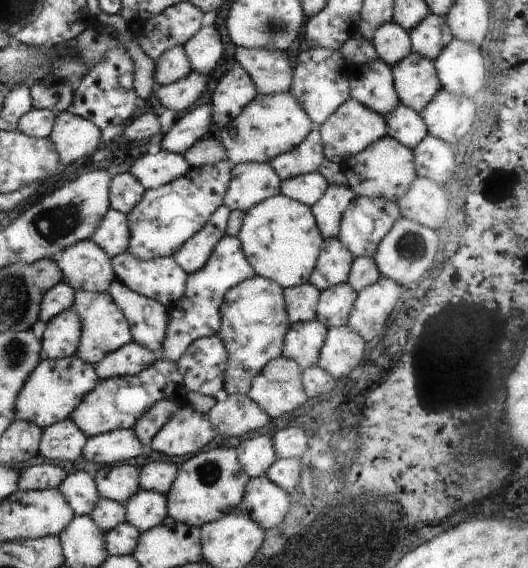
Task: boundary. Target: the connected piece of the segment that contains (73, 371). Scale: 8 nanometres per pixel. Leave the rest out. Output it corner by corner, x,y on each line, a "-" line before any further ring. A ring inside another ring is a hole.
77,354
63,359
44,358
22,389
16,407
17,419
36,423
44,430
68,420
101,380
97,366

